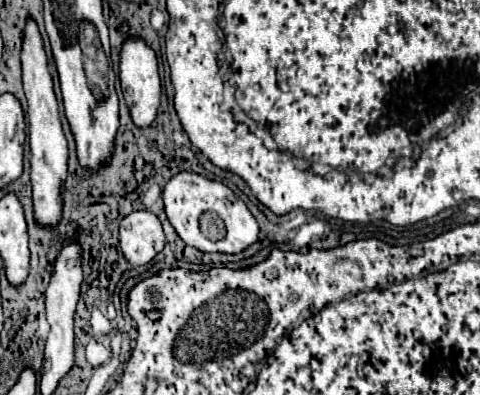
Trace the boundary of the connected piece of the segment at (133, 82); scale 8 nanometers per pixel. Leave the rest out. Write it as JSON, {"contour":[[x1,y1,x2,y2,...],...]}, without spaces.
{"contour":[[129,35,121,45,121,63,119,63,119,81,123,89,125,103,131,111,131,119,137,127,147,127,153,123,159,99,161,99,161,81,159,81,159,69,157,69,157,55,155,51,141,39]]}

